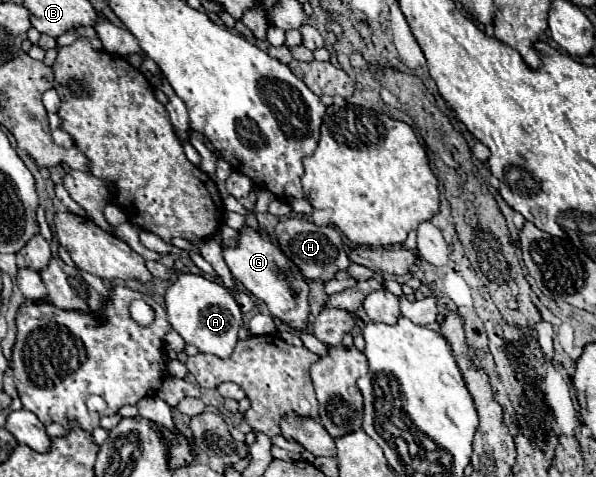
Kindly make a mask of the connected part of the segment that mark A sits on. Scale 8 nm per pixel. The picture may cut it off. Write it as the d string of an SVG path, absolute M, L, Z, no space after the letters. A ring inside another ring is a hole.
M179 274L165 294L167 320L171 328L185 340L187 346L195 346L203 354L217 358L229 358L237 344L237 330L241 328L241 310L233 294L221 284L207 280L199 274Z

